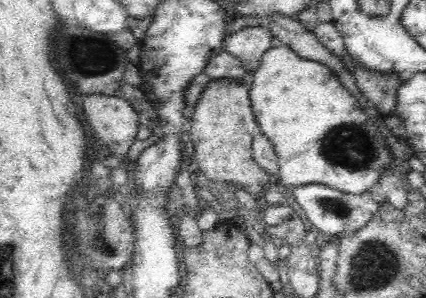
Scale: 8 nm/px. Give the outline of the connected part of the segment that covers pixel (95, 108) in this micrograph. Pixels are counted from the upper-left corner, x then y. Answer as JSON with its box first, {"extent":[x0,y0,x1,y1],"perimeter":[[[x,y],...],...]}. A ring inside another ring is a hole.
{"extent":[82,94,141,162],"perimeter":[[[118,94],[85,95],[83,102],[82,112],[92,130],[104,141],[108,151],[123,162],[141,125],[136,111]]]}

